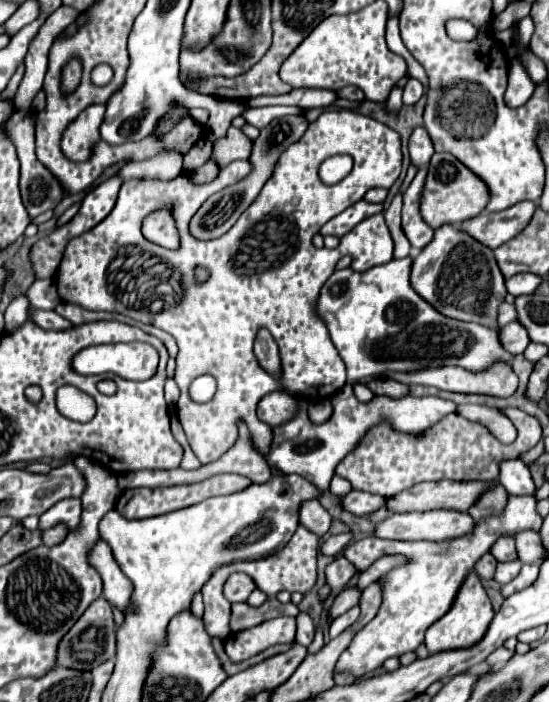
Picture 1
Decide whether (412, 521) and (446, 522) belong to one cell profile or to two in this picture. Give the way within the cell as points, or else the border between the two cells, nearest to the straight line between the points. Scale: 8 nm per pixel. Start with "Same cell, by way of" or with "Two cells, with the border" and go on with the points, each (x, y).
Same cell, by way of (429, 521)

